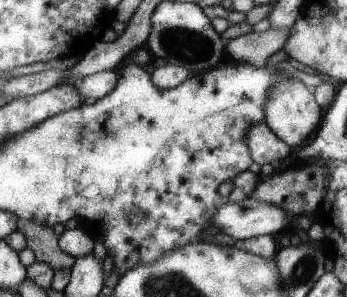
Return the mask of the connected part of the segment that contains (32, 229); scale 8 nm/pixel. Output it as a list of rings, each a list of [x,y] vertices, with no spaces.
[[[23,218],[17,220],[17,230],[26,235],[27,248],[33,250],[37,262],[47,262],[54,270],[72,269],[76,258],[65,253],[52,226],[44,226]]]

